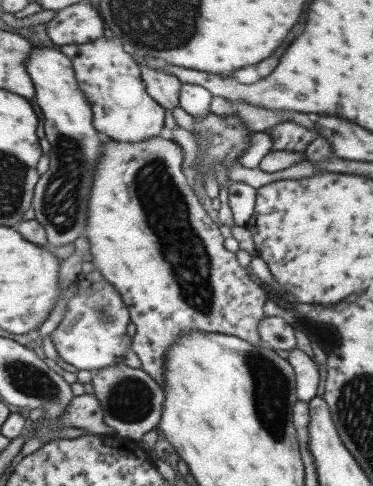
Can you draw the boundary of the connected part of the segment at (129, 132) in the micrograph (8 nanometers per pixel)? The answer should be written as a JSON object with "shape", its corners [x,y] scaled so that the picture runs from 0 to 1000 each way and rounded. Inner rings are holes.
{"shape":[[[273,74],[265,80],[255,80],[255,84],[225,91],[164,93],[155,97],[155,103],[190,119],[190,132],[196,132],[212,181],[228,189],[233,206],[244,210],[244,226],[249,226],[247,255],[273,280],[335,296],[375,294],[426,280],[432,265],[442,259],[442,222],[432,220],[394,191],[378,158],[373,132],[367,132],[367,126],[357,121],[351,111],[330,103],[327,93],[308,91],[292,78]]]}

